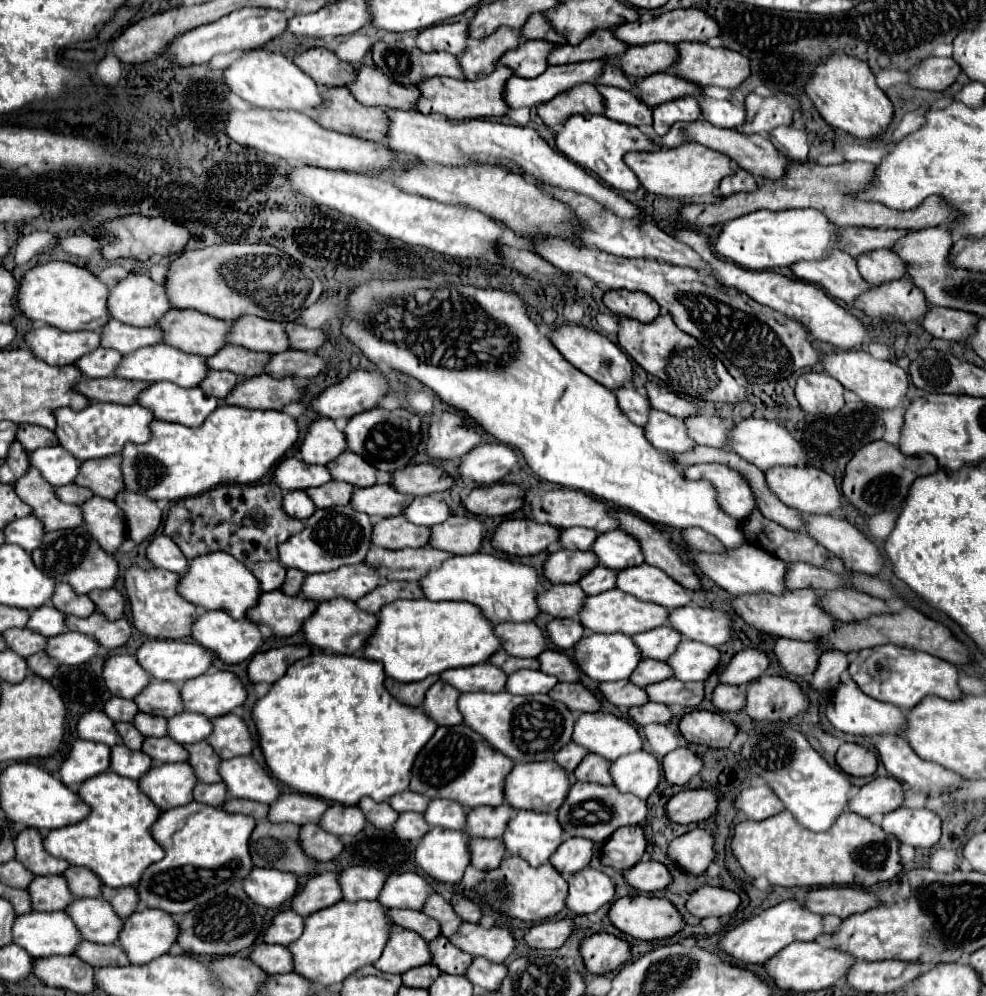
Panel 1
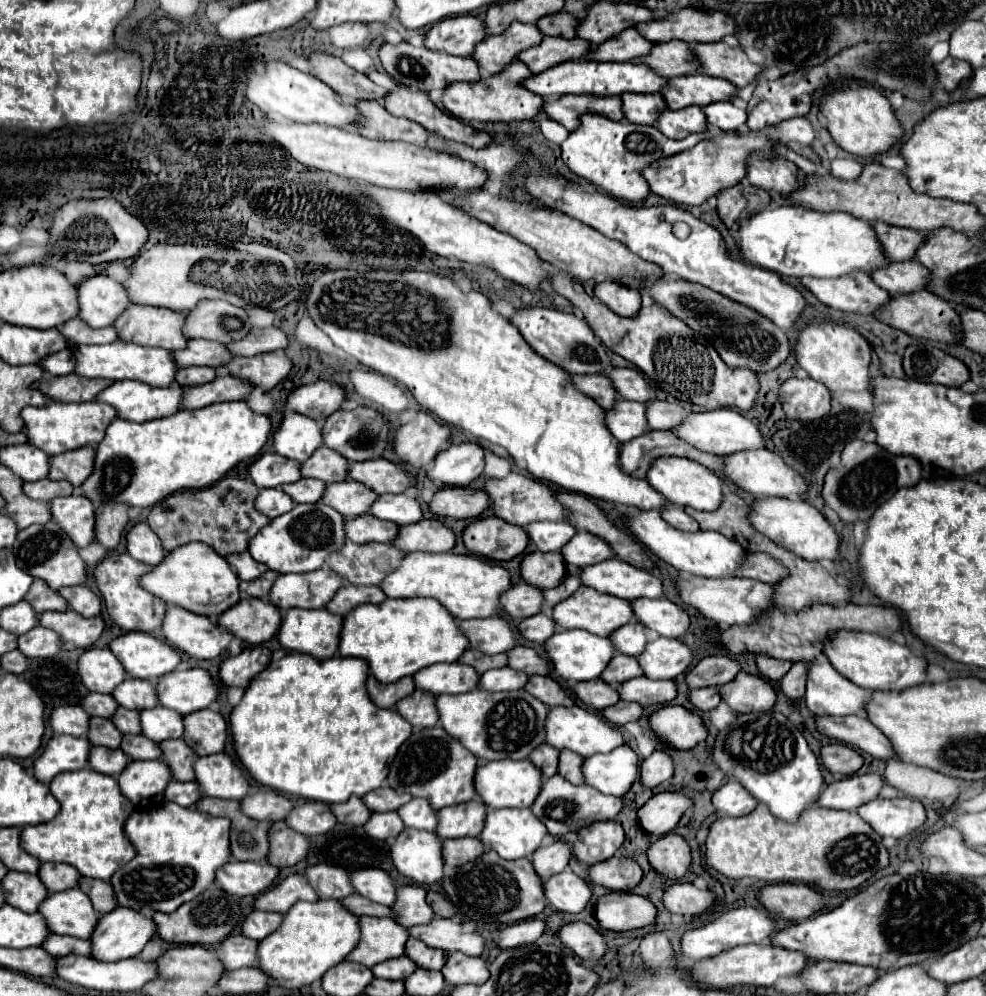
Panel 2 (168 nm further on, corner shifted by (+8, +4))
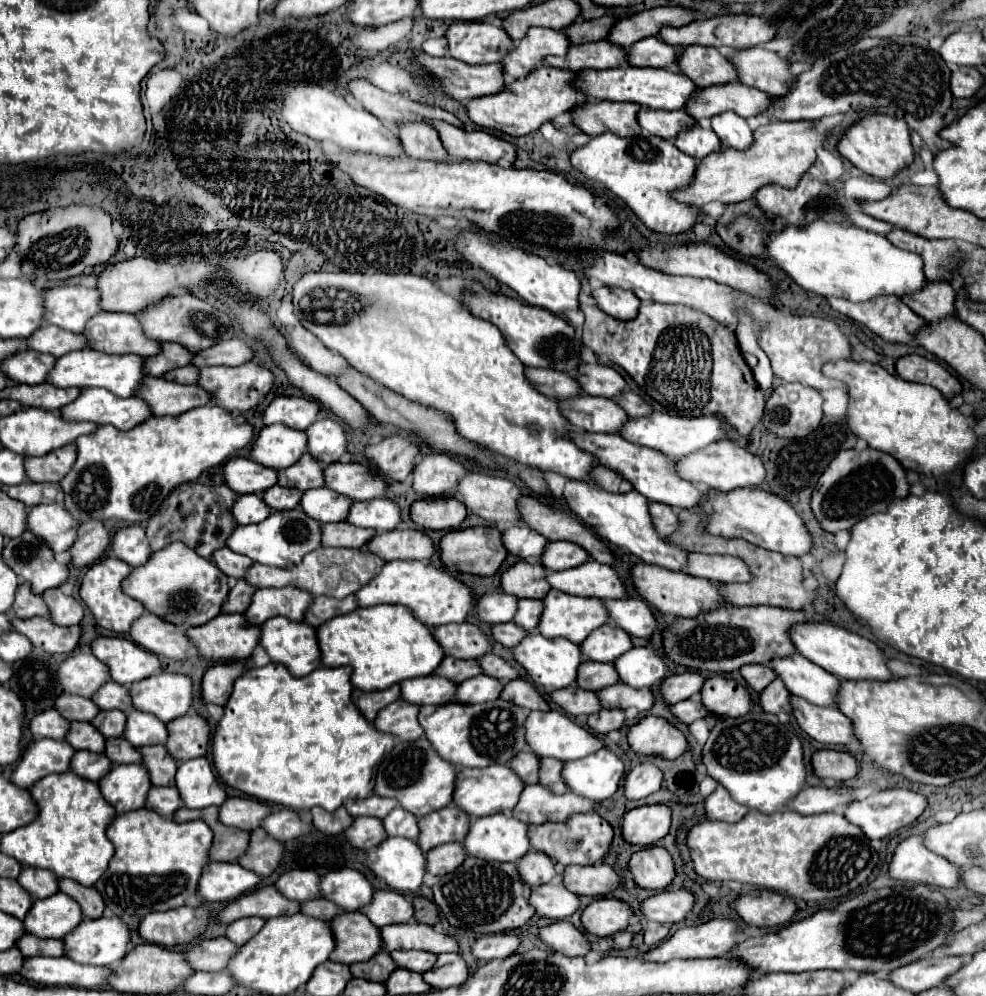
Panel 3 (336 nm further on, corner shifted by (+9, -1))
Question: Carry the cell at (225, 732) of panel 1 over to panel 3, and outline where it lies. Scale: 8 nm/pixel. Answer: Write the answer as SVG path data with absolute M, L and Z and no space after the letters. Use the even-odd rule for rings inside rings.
M190 712L182 718L172 720L168 726L168 752L180 760L192 760L206 756L208 744L210 744L210 726L206 718L202 718L196 712Z

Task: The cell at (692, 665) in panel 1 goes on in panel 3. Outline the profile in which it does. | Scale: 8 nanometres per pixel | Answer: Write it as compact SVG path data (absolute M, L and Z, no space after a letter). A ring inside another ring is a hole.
M632 648L614 662L624 684L634 688L652 688L664 680L668 666L652 648Z

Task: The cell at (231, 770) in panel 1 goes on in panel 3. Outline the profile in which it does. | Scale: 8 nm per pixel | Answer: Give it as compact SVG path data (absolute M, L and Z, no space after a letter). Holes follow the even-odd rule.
M206 758L180 762L176 772L176 786L184 798L184 806L188 808L222 806L228 800L224 784Z

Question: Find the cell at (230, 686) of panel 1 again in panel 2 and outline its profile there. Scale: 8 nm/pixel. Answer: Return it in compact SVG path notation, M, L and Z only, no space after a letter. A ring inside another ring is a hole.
M185 669L165 673L157 681L159 705L181 715L209 707L219 695L219 687L205 669Z

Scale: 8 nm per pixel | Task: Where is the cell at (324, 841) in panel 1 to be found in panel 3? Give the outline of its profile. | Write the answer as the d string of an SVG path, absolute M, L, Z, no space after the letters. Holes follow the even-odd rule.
M260 828L252 830L248 854L244 856L244 860L240 858L240 864L260 876L270 876L278 868L282 856L284 856L284 844L280 844L270 834L266 834L264 828Z

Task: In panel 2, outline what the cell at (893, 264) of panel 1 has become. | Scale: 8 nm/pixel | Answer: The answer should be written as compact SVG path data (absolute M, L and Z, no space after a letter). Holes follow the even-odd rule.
M919 261L891 263L885 269L871 273L873 281L891 295L909 295L915 291L929 289L929 271Z

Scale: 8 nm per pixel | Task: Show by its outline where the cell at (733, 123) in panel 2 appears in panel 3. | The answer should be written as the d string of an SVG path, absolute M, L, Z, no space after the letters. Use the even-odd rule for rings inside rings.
M722 112L722 114L712 116L712 130L718 134L718 138L724 146L744 150L754 142L750 126L746 124L746 120L742 116L738 116L734 112Z

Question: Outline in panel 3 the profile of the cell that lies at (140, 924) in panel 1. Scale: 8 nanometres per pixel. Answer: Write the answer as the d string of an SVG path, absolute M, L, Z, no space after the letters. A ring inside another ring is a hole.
M122 918L86 920L64 940L64 956L80 964L116 966L128 954L130 940L130 928Z

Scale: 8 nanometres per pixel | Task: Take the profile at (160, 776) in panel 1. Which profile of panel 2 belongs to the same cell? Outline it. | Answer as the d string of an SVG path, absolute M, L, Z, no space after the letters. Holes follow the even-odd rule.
M131 761L117 777L121 793L137 807L157 807L163 803L163 791L171 779L165 761Z

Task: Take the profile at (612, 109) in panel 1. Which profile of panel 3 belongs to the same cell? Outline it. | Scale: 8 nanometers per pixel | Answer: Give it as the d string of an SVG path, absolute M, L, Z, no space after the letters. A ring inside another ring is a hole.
M642 108L638 112L638 124L642 130L646 130L652 136L662 136L672 140L684 126L690 126L696 122L694 118L688 118L684 110L654 110L654 108Z

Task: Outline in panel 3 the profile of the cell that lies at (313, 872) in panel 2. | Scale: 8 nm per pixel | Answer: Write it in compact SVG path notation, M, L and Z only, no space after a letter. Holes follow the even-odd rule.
M290 870L274 884L286 898L306 902L320 898L320 874L314 870Z

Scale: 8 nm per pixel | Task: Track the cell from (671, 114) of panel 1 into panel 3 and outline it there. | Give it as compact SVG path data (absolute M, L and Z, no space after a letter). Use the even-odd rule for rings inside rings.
M698 124L688 126L674 138L674 146L696 160L702 160L706 154L720 150L720 140L712 130L706 130Z

